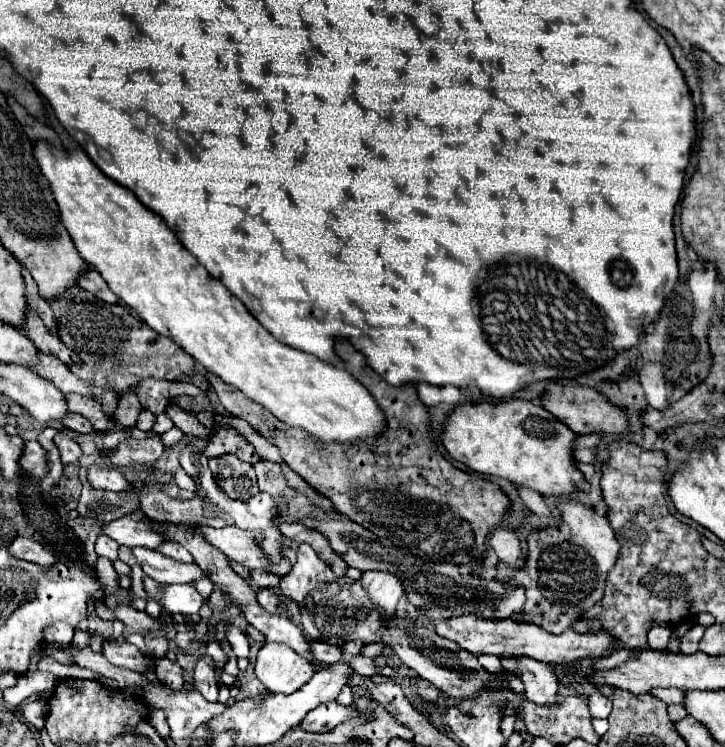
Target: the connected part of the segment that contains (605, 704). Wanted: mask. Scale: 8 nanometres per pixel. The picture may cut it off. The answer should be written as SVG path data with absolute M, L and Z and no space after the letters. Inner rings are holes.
M595 692L589 696L589 710L591 710L591 716L595 718L607 718L611 710L611 702L601 692Z

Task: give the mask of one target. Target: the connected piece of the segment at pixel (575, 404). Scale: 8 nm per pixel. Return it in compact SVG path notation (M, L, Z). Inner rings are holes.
M549 382L541 396L541 404L549 410L559 422L569 426L575 434L627 434L627 416L621 408L609 404L597 390L587 386L563 386L557 382Z

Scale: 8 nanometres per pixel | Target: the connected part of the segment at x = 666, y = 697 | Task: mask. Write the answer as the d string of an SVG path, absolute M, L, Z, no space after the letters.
M653 688L651 694L659 700L663 700L665 704L683 704L683 692L675 690L675 688Z

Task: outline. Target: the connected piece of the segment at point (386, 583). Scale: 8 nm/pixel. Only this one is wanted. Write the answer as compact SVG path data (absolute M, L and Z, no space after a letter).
M367 570L361 576L361 584L365 586L369 598L373 598L377 606L381 606L383 614L393 614L399 598L403 596L403 584L395 574Z

